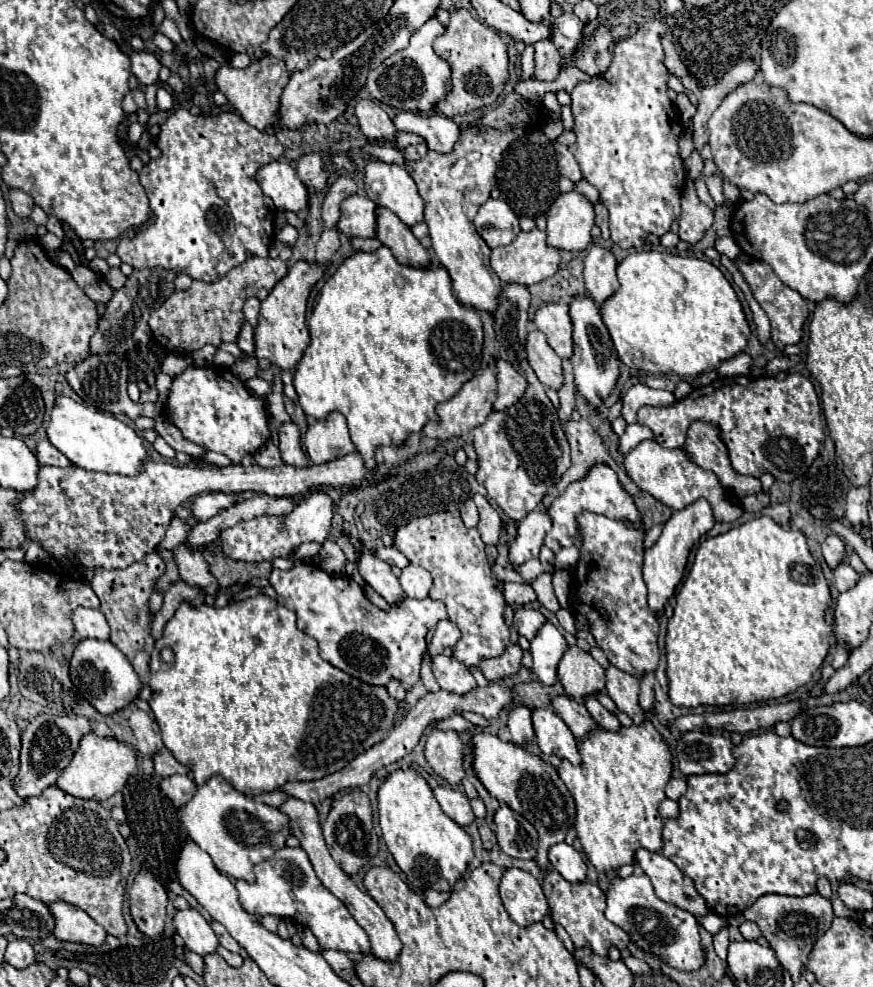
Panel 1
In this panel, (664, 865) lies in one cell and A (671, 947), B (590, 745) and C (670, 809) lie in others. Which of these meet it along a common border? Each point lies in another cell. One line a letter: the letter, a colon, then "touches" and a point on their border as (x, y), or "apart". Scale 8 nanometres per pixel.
A: touches (664, 899)
B: touches (645, 849)
C: apart

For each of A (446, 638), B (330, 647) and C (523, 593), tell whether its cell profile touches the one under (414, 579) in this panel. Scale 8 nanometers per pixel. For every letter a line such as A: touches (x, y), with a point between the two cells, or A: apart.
A: apart
B: touches (416, 598)
C: apart

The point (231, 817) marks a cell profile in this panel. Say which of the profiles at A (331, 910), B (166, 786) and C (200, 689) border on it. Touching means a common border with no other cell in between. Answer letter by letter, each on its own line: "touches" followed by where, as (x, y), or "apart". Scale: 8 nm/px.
A: touches (258, 863)
B: touches (190, 797)
C: touches (228, 782)

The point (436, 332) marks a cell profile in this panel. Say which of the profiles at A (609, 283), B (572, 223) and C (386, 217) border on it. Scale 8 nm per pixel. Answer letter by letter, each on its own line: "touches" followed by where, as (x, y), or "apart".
A: apart
B: apart
C: touches (404, 263)

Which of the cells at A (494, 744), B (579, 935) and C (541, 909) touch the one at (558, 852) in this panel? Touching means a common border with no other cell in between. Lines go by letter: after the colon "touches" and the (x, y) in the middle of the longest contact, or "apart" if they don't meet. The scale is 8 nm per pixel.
A: touches (549, 848)
B: touches (563, 877)
C: apart

